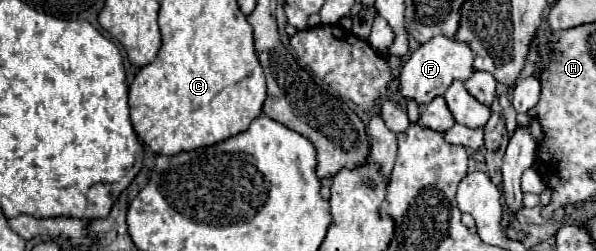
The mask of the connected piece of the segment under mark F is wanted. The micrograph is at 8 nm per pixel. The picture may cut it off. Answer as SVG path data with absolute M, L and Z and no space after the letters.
M434 37L428 43L418 45L410 53L410 59L404 63L404 67L400 71L398 93L404 99L414 99L418 105L426 105L434 97L444 95L444 91L452 85L452 81L470 79L474 73L472 63L474 63L474 55L466 43L458 43L448 37Z

